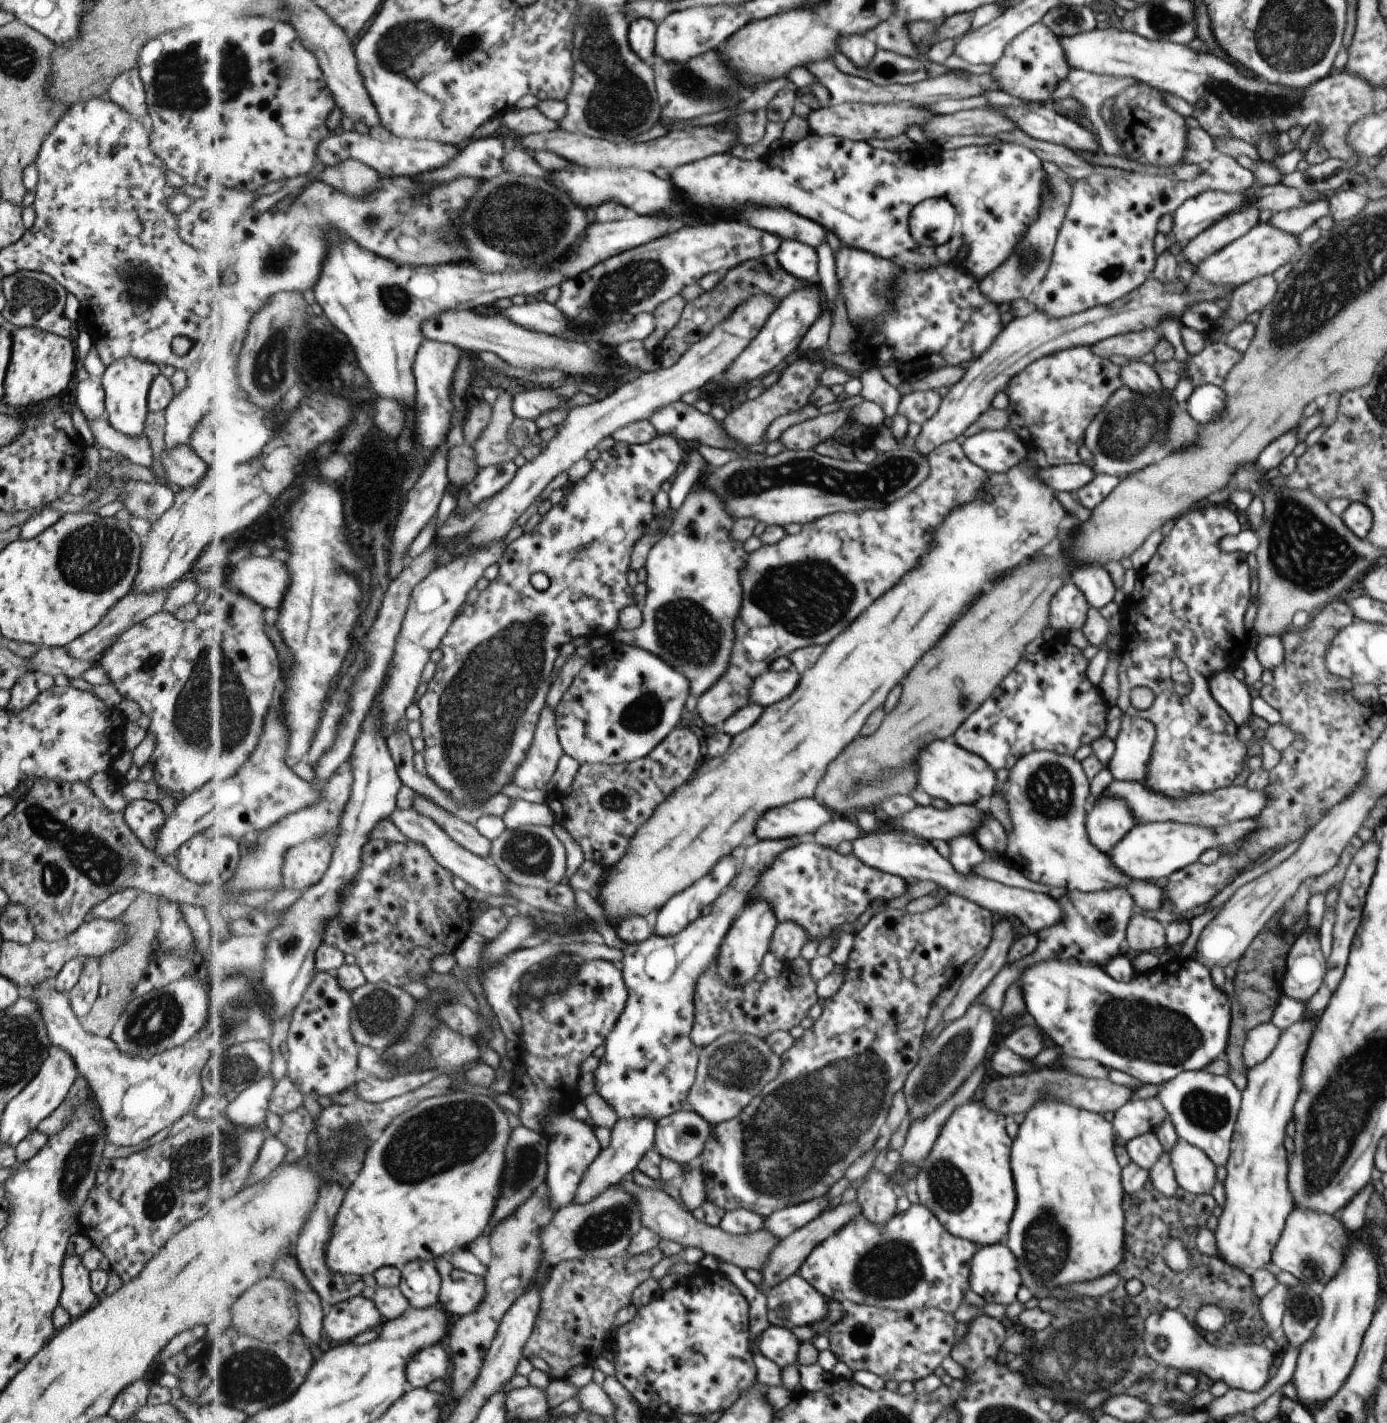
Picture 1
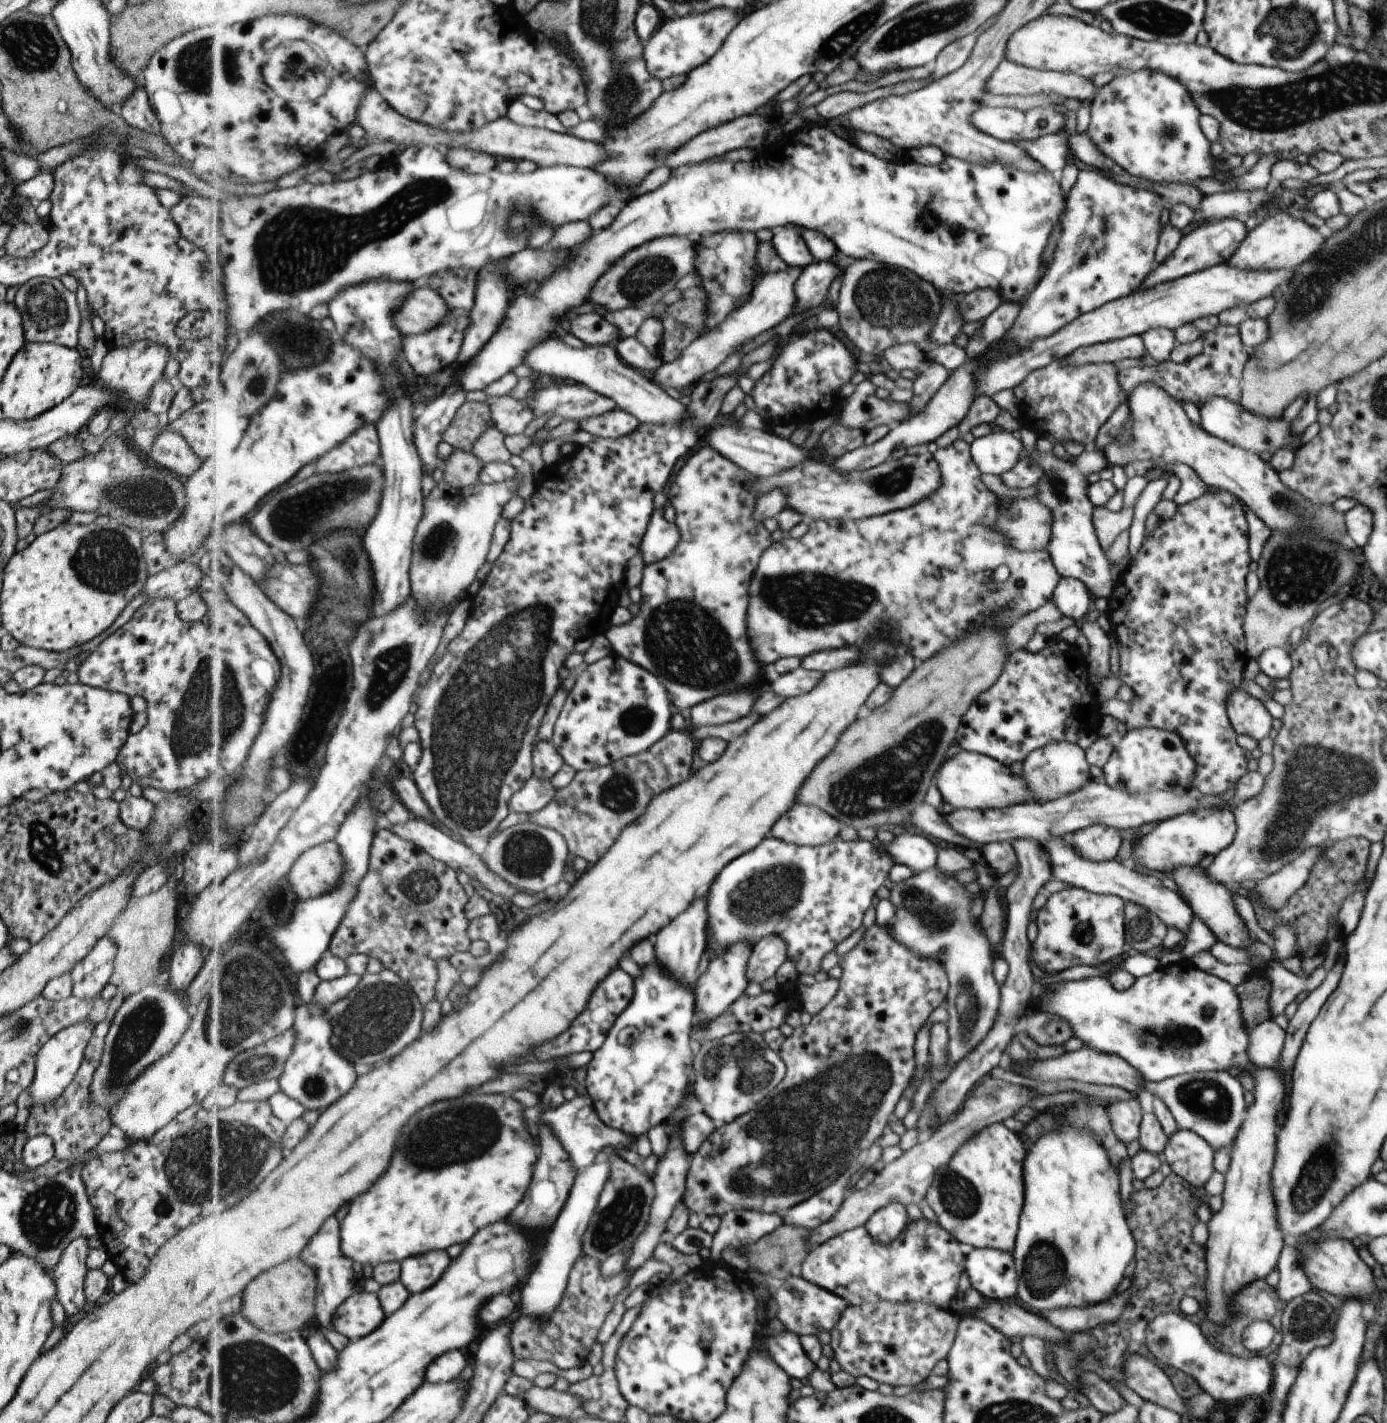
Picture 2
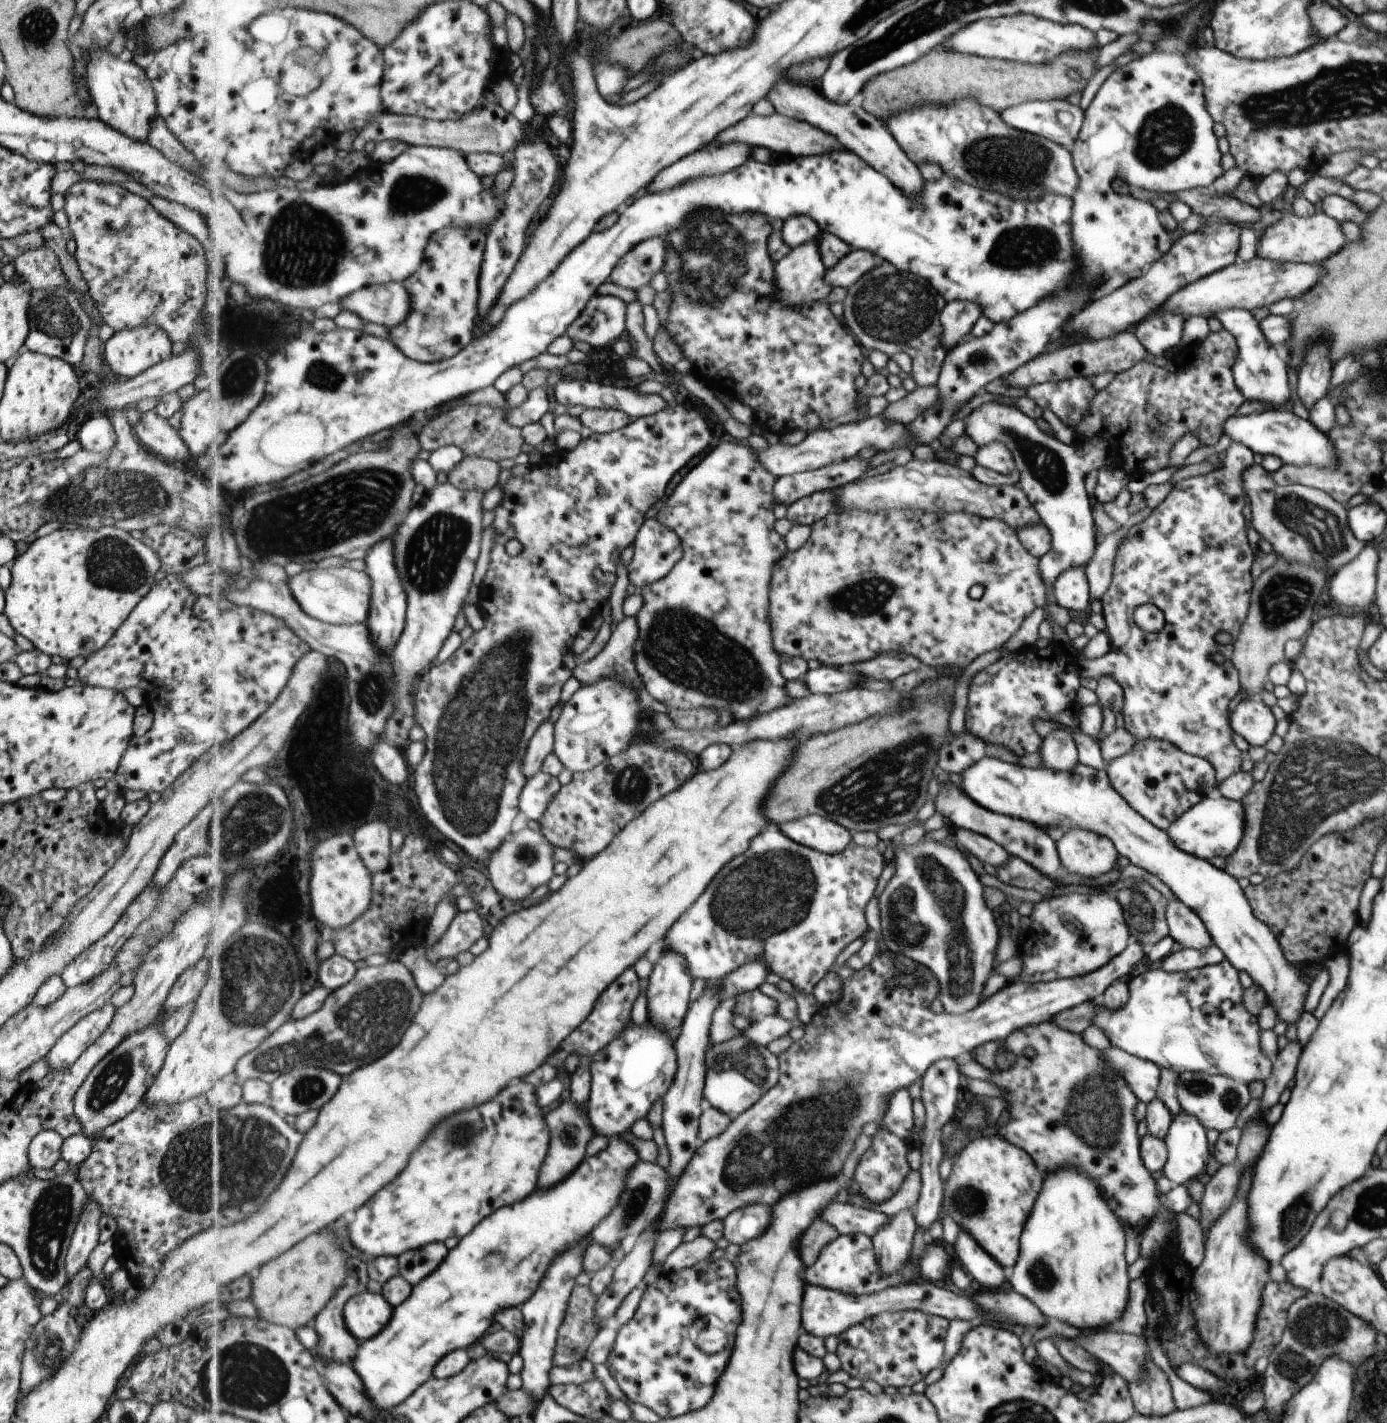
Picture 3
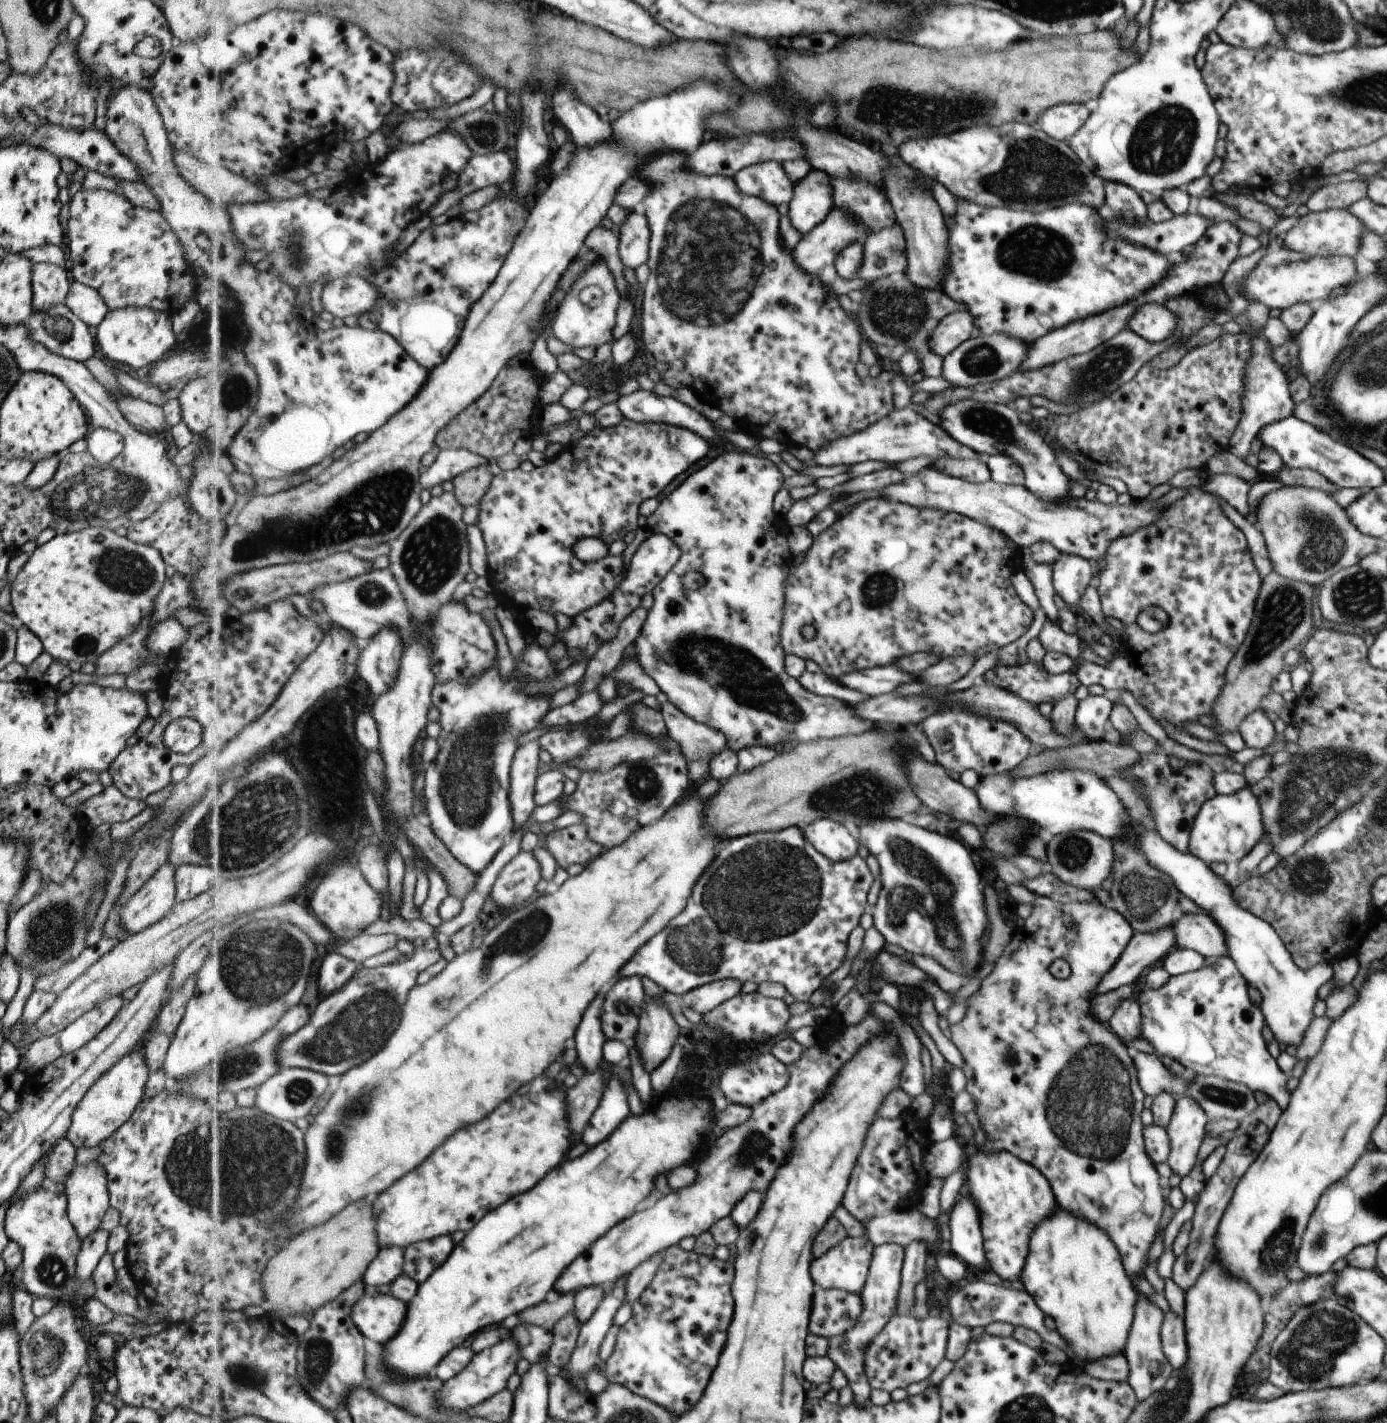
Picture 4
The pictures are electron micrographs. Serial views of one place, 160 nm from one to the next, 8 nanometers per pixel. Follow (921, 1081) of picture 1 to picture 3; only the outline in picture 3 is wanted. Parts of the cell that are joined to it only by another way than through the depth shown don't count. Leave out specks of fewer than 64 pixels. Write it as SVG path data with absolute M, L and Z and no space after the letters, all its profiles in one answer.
M894 836L888 841L885 841L886 844L892 846L891 862L894 864L894 870L893 875L887 882L883 891L877 897L877 906L880 912L880 936L885 942L887 950L891 953L904 954L907 958L926 966L933 972L939 983L939 1000L941 1004L943 1004L942 1008L947 1014L965 1012L981 1004L981 1000L977 1000L977 998L979 998L981 986L983 986L983 982L985 982L985 976L989 974L989 970L991 970L991 966L993 966L993 952L995 952L995 946L997 946L997 928L995 928L995 922L993 922L993 914L991 914L991 910L989 910L989 908L985 906L985 902L983 902L983 888L981 888L977 876L973 874L969 862L965 860L965 856L957 850L955 845L946 846L938 841L925 840L924 837L921 837L915 844L903 846L899 840L900 836Z

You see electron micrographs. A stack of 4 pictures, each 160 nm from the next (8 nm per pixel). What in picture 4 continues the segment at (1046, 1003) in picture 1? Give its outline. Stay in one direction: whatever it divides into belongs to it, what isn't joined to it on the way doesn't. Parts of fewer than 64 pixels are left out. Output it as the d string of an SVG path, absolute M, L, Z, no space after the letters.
M1230 956L1207 961L1197 970L1169 977L1160 989L1143 988L1136 1002L1139 1004L1142 1022L1140 1036L1153 1045L1157 1056L1171 1057L1191 1074L1215 1075L1244 1084L1252 1092L1263 1092L1269 1099L1273 1099L1281 1110L1290 1102L1289 1092L1285 1088L1287 1076L1267 1054L1261 1038L1262 1011L1250 1000L1249 984Z

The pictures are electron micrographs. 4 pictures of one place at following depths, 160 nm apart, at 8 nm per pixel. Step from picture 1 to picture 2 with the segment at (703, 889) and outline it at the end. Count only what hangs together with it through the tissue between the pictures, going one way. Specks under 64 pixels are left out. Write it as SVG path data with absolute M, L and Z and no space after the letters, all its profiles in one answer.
M705 898L697 900L695 906L689 908L689 912L675 920L675 924L663 928L663 932L659 932L657 936L657 944L655 944L655 950L657 950L657 960L667 968L667 971L673 976L677 977L679 981L682 981L689 987L695 987L698 981L699 964L701 964L701 958L705 954L705 950L708 948L707 935L707 908L705 908Z

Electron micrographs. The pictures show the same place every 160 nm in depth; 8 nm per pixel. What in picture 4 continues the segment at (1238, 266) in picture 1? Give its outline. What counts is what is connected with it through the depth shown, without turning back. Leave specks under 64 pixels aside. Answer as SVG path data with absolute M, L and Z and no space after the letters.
M1346 208L1307 213L1299 217L1297 224L1284 234L1283 244L1287 249L1309 256L1348 256L1355 257L1360 250L1360 241L1370 232L1366 226Z

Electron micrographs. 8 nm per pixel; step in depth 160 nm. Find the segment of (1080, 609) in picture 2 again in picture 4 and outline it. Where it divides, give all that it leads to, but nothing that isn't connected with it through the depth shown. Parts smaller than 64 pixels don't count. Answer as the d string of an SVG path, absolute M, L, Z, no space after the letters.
M1060 554L1051 567L1052 590L1076 611L1079 599L1089 584L1094 582L1097 571L1092 562L1077 555Z

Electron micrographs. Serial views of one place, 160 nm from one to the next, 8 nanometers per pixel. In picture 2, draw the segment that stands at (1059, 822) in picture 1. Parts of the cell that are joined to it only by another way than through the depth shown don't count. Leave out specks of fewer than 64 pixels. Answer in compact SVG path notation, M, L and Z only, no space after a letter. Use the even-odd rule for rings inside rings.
M1066 740L1051 742L1031 751L1022 759L1022 770L1023 778L1027 776L1027 780L1031 780L1031 788L1035 788L1035 796L1039 796L1039 800L1055 800L1069 792L1073 793L1073 790L1079 790L1089 781L1084 750L1076 742ZM1063 839L1051 840L1045 844L1045 852L1049 858L1052 872L1051 878L1066 882L1073 887L1089 891L1098 895L1115 895L1126 902L1141 905L1155 913L1167 927L1181 931L1185 935L1194 919L1189 905L1175 891L1164 888L1160 880L1153 876L1143 876L1134 872L1129 864L1118 864L1114 860L1094 863L1080 857Z

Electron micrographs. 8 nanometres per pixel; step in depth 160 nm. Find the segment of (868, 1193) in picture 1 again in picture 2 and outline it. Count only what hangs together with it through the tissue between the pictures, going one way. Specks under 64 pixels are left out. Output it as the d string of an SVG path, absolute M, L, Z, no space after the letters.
M889 1203L875 1211L866 1227L876 1241L889 1244L900 1236L907 1224L908 1218L904 1205Z

